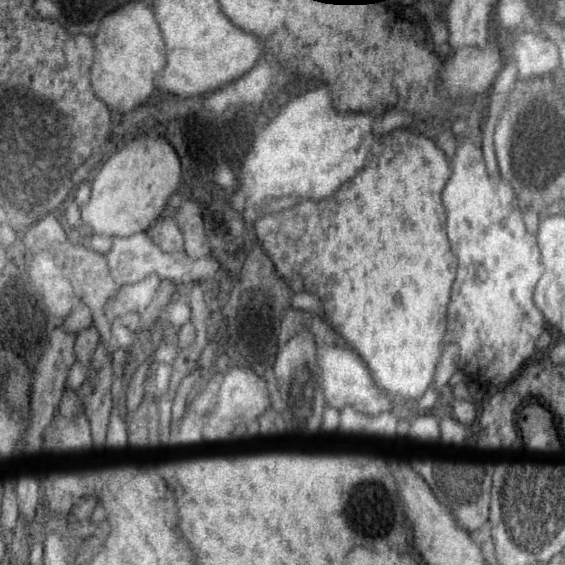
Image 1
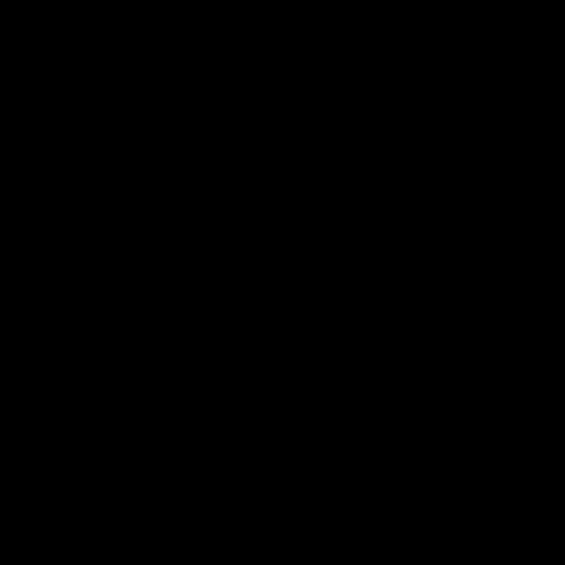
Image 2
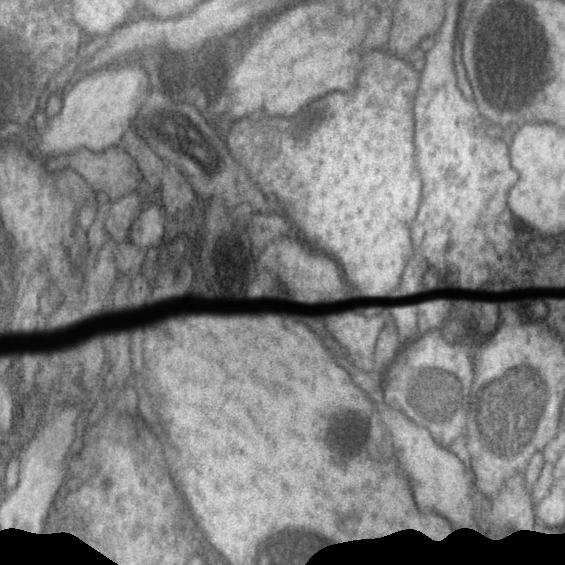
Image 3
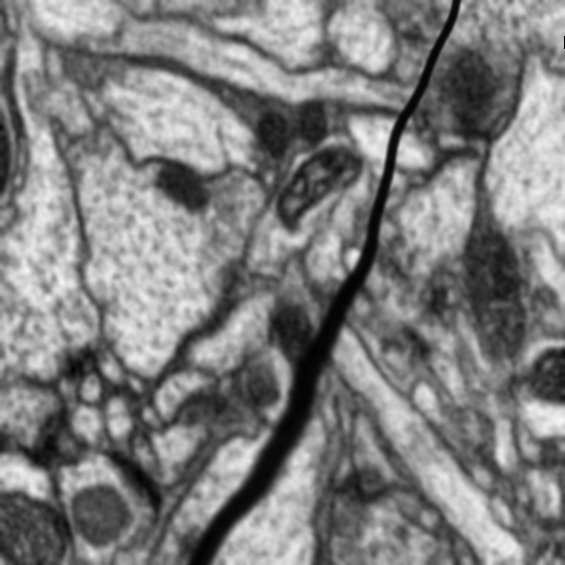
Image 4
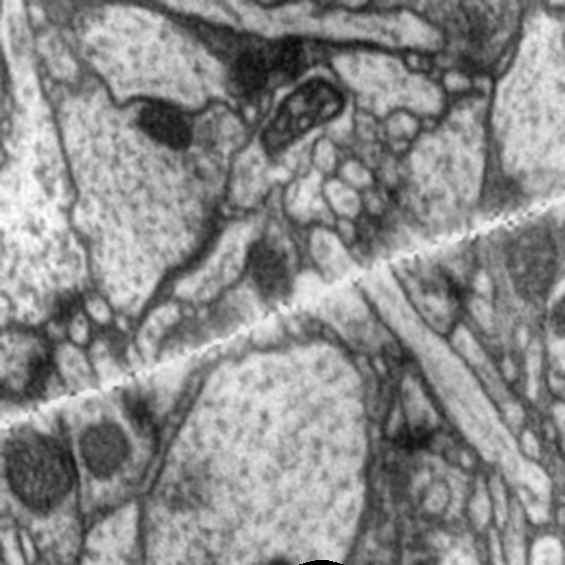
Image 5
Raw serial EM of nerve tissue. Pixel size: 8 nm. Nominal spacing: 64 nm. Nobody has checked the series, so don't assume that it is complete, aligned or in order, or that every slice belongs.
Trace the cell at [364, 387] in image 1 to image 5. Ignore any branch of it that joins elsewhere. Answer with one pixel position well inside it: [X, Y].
[223, 267]

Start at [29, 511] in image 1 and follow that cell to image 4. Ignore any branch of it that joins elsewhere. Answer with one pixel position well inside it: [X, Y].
[505, 453]

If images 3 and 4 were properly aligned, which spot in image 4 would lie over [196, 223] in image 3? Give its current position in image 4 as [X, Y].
[315, 273]

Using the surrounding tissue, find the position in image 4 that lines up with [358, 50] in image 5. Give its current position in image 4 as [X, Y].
[377, 117]

